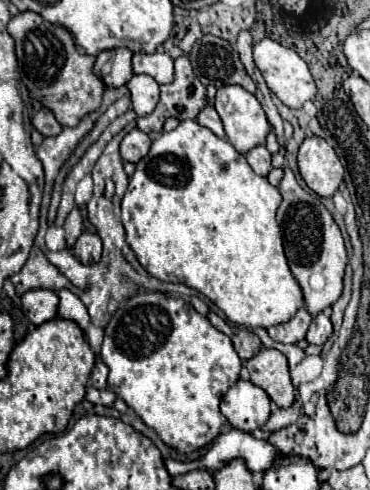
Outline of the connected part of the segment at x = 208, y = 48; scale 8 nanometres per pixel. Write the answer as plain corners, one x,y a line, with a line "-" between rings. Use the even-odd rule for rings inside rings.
205,35
195,41
189,59
195,75
205,87
215,85
219,89
223,85
241,85
249,93
255,93
255,83
245,73
237,51
225,39

